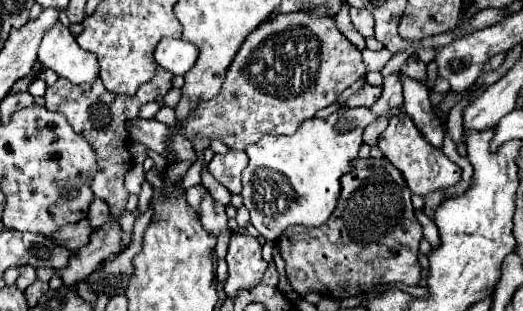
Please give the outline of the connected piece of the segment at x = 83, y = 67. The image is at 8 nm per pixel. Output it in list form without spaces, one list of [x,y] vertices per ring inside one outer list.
[[[61,22],[45,32],[39,46],[39,60],[45,68],[51,68],[73,84],[95,82],[99,78],[97,56],[83,50],[75,36]]]

